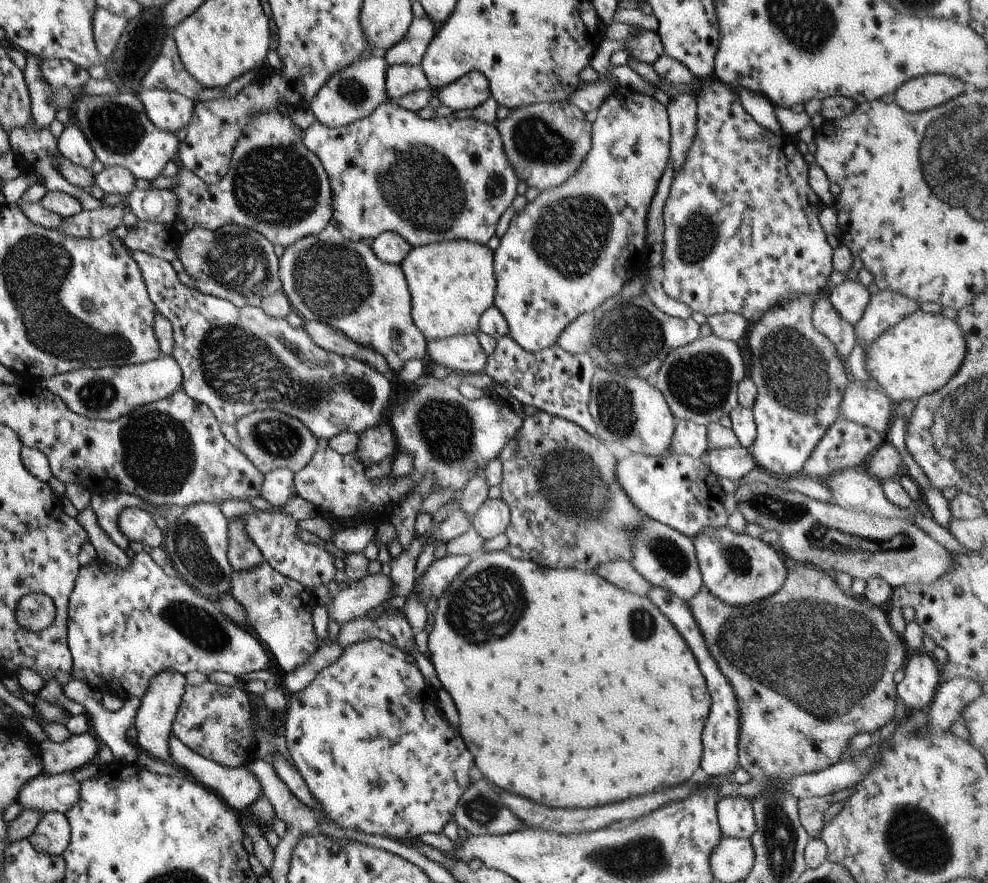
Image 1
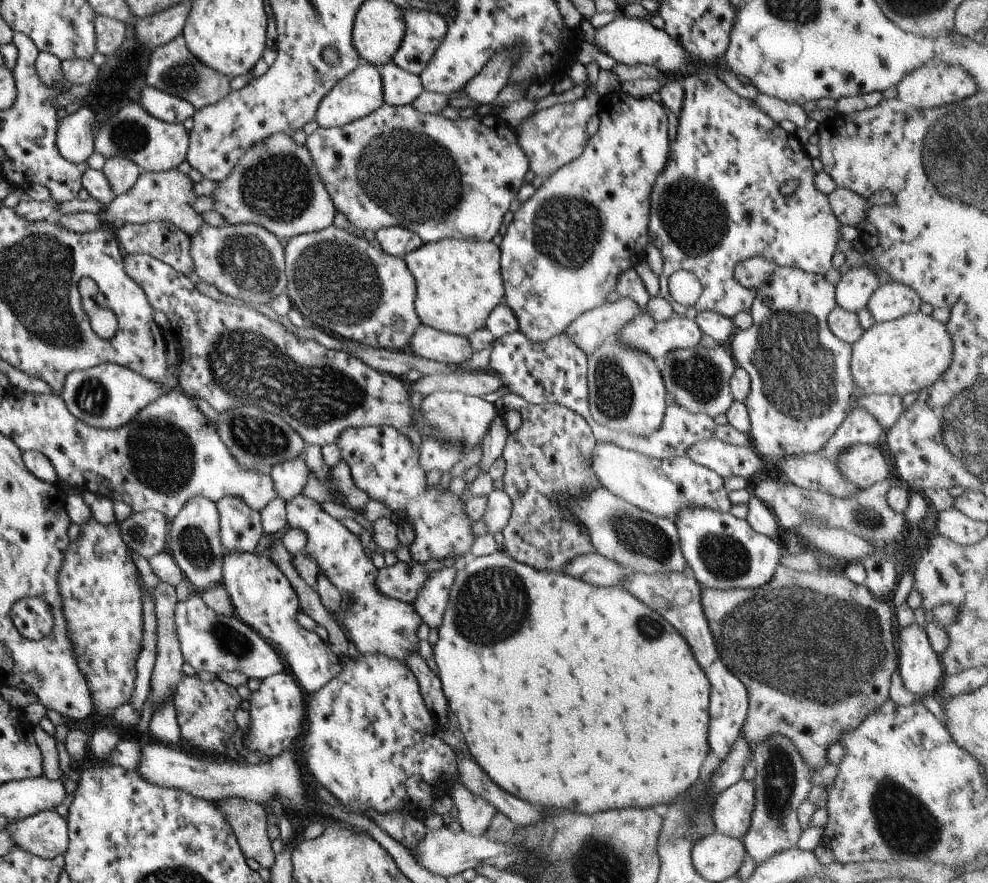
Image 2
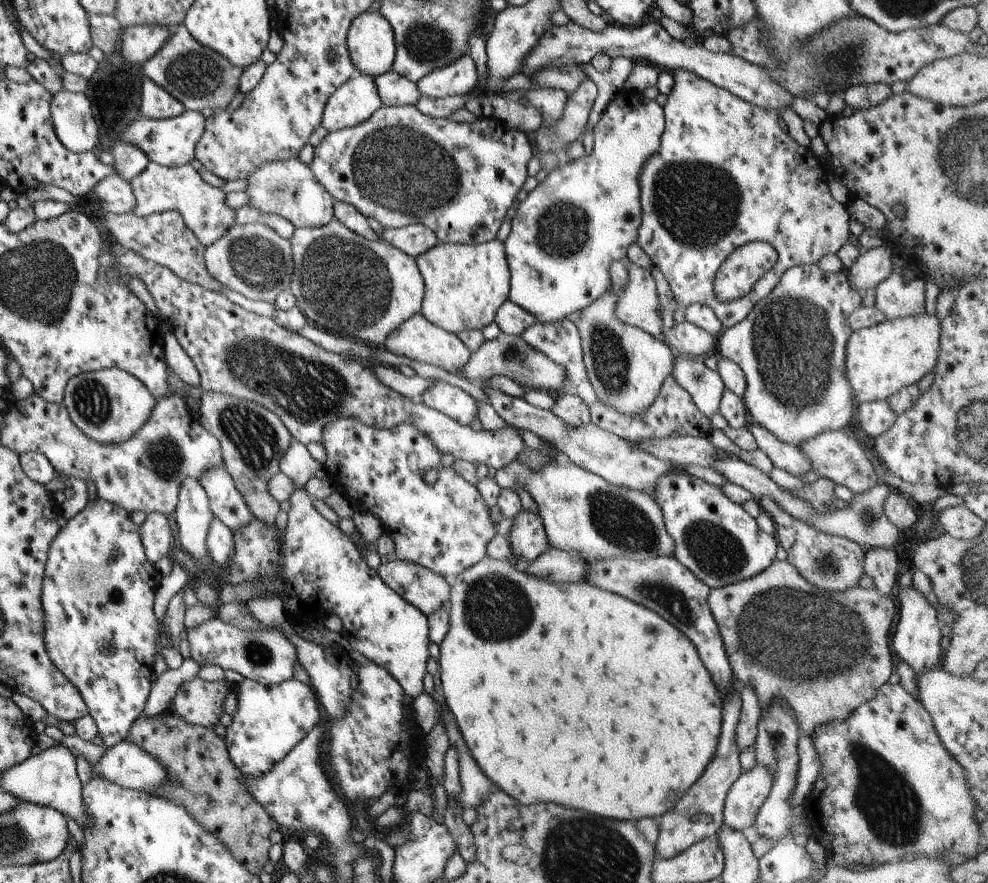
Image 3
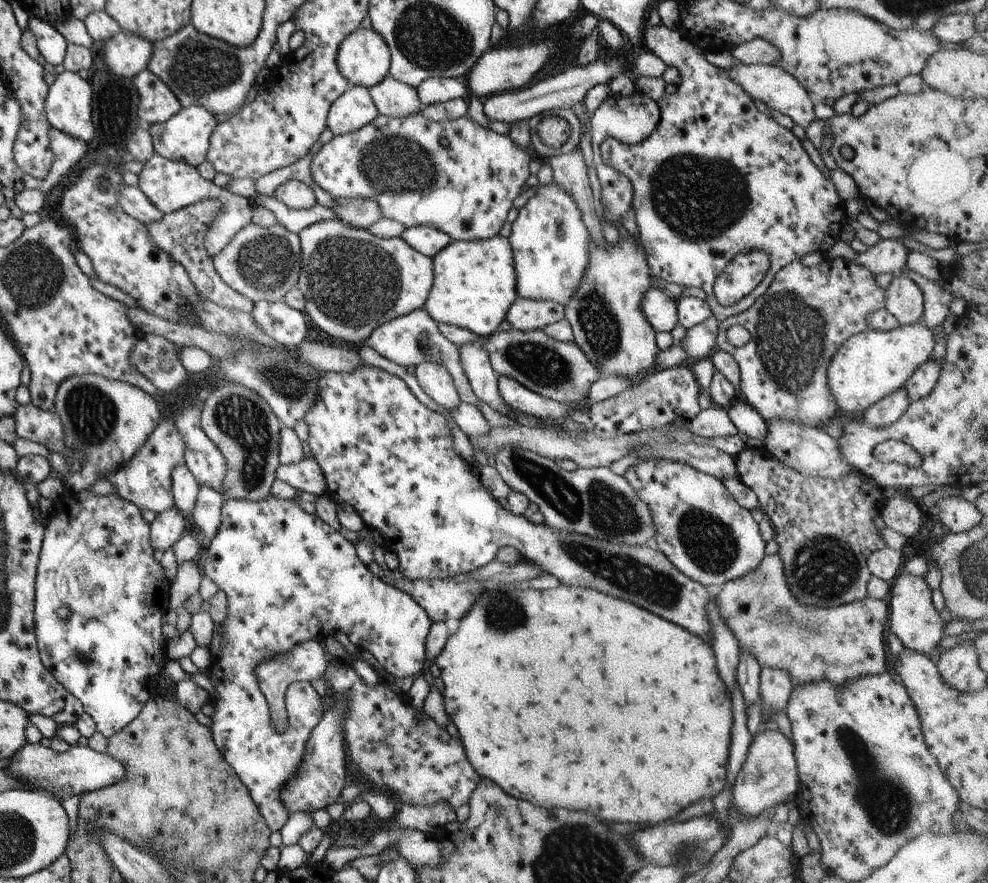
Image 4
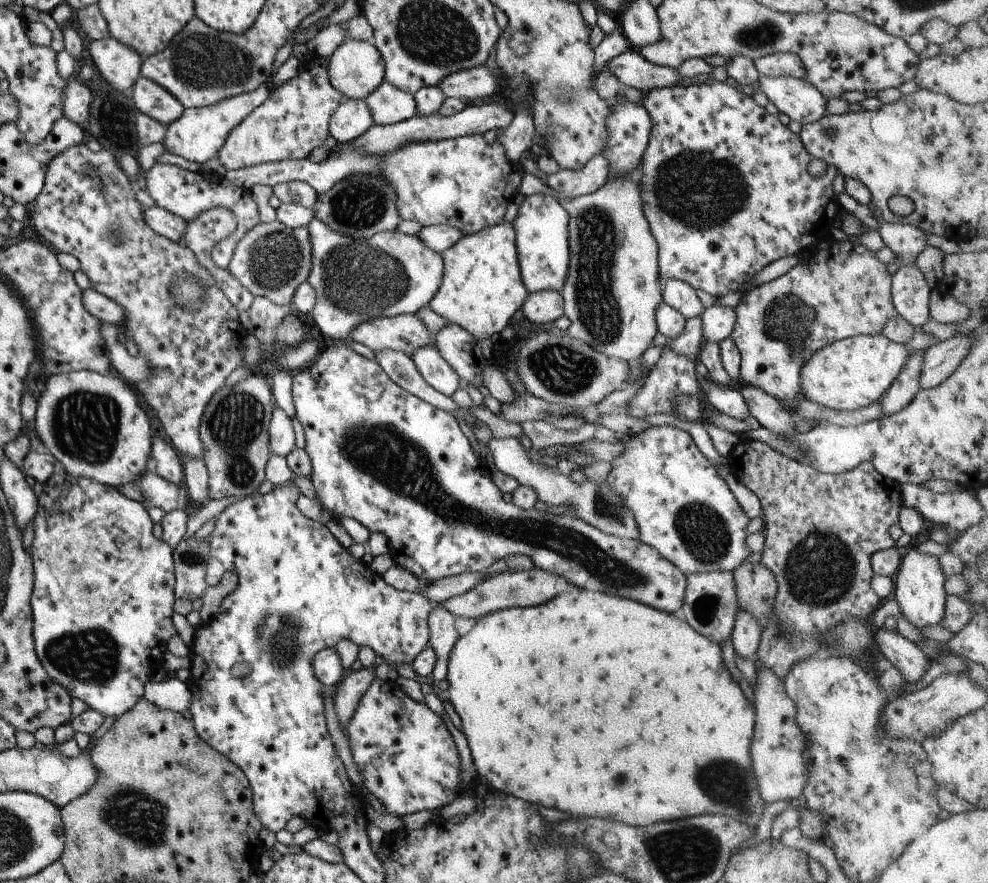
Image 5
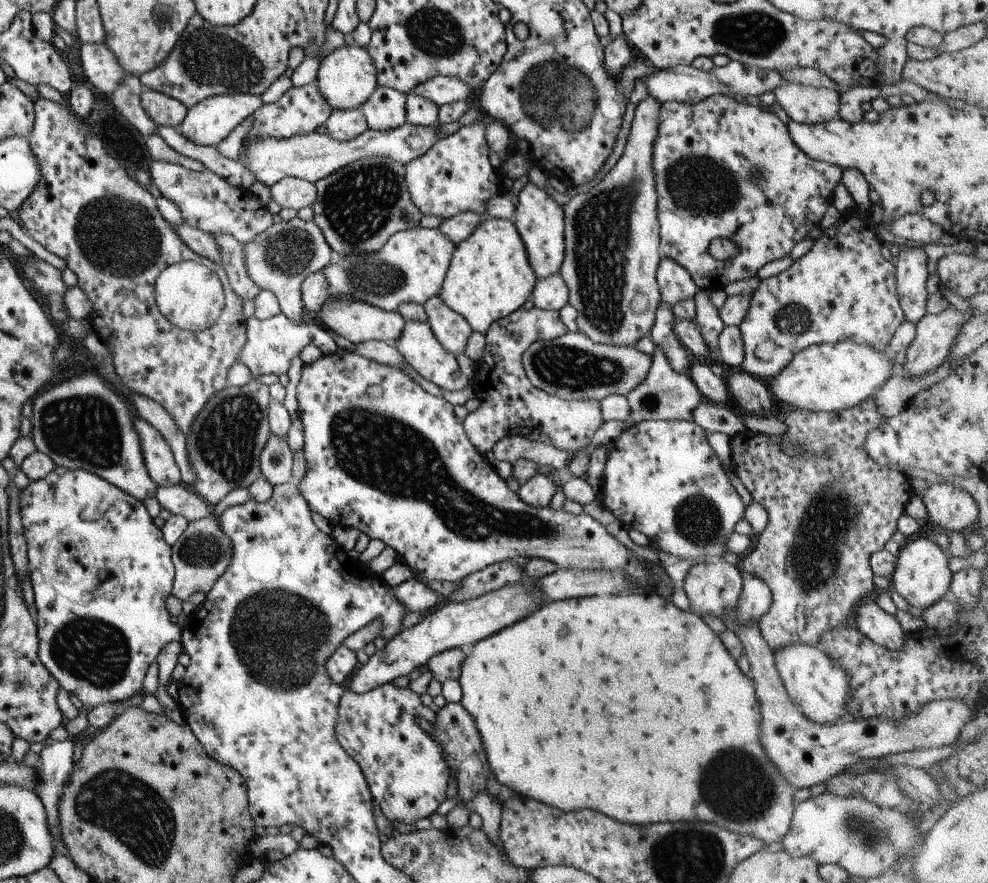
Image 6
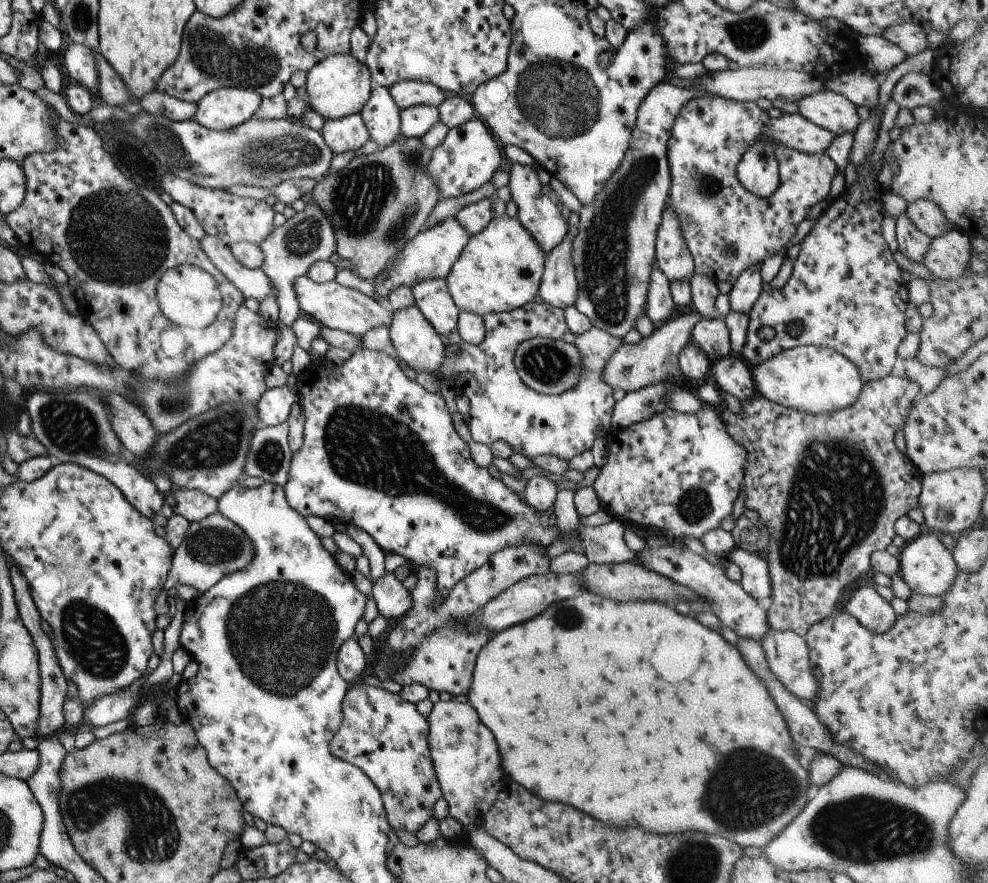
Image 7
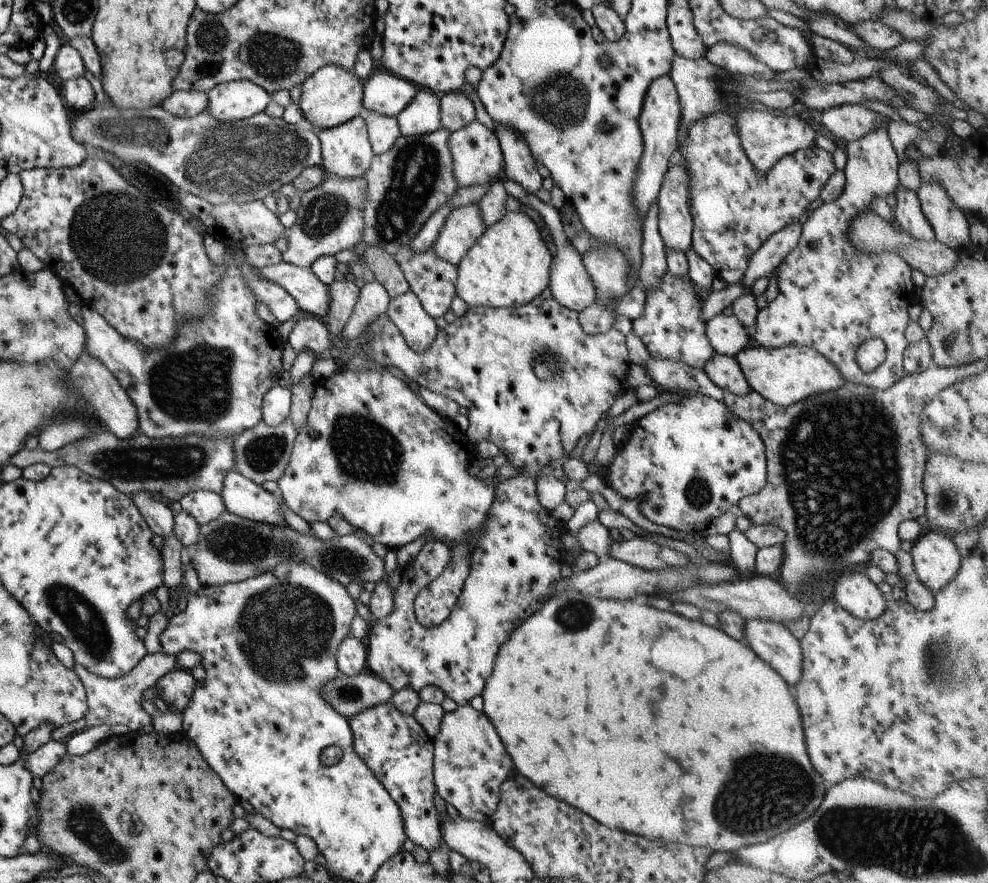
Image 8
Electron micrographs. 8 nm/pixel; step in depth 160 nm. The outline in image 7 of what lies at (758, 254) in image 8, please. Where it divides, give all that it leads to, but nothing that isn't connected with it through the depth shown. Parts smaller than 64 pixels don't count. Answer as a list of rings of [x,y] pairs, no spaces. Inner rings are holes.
[[[760,264],[745,268],[732,285],[729,298],[729,312],[739,312],[747,315],[760,294],[761,282],[759,275]]]

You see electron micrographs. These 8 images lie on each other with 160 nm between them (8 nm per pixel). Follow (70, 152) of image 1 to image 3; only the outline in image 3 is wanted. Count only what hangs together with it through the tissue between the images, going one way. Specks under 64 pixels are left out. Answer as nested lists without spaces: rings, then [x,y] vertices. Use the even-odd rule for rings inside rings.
[[[61,87],[51,95],[49,101],[49,112],[51,115],[53,132],[59,142],[75,154],[92,151],[97,144],[97,125],[91,116],[90,104],[84,93],[74,93]]]

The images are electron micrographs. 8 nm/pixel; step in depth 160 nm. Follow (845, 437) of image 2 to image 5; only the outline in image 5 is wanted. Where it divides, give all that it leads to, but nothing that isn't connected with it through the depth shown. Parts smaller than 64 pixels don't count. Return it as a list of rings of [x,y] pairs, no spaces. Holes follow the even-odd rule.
[[[915,350],[903,364],[901,372],[889,386],[889,389],[879,400],[879,415],[887,416],[895,414],[905,408],[920,390],[917,380],[919,380],[919,370],[921,370],[922,350]]]

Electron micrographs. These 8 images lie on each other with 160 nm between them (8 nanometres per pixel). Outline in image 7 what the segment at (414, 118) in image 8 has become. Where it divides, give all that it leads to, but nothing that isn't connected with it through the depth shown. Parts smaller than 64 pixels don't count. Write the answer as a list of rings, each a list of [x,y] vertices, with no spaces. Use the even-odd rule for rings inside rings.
[[[427,105],[409,106],[400,110],[400,134],[419,139],[437,121],[437,108]]]

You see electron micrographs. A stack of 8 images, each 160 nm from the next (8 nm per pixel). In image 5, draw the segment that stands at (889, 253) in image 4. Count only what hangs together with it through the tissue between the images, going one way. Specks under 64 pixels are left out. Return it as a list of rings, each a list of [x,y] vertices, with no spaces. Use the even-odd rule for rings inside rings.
[[[880,222],[877,231],[879,237],[896,257],[912,259],[926,248],[927,234],[909,224]]]

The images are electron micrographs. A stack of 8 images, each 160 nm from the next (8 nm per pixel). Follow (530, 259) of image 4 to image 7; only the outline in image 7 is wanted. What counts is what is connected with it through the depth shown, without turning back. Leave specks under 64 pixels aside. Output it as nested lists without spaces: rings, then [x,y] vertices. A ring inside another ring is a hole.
[[[511,164],[509,168],[508,188],[510,191],[510,200],[517,206],[517,222],[525,228],[525,232],[531,234],[531,238],[537,242],[537,246],[541,248],[543,256],[547,256],[547,252],[557,246],[567,234],[568,225],[560,214],[557,205],[553,204],[547,196],[543,196],[540,190],[540,183],[537,179],[535,170],[529,166],[521,166],[521,164]]]

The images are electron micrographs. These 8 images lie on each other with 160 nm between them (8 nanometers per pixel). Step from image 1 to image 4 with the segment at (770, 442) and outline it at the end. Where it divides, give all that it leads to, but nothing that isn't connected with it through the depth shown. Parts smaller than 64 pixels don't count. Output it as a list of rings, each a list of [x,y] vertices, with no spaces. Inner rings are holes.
[[[749,250],[734,256],[713,283],[716,301],[723,306],[735,304],[757,286],[767,268],[767,255],[762,252]],[[823,257],[823,260],[813,267],[806,267],[799,261],[793,261],[786,264],[783,268],[780,268],[776,272],[767,290],[760,296],[757,297],[753,304],[749,305],[749,308],[742,310],[740,313],[728,316],[724,318],[718,324],[718,331],[716,334],[716,348],[722,351],[728,352],[738,364],[740,372],[740,385],[738,390],[738,396],[748,405],[751,405],[758,413],[759,416],[765,420],[767,419],[789,419],[790,421],[799,421],[805,423],[807,426],[820,428],[825,425],[828,421],[838,420],[839,410],[836,408],[836,404],[833,402],[831,395],[829,394],[828,388],[826,387],[826,366],[829,359],[833,356],[833,353],[839,348],[839,345],[849,338],[849,336],[863,332],[868,328],[868,316],[873,311],[884,308],[884,296],[885,291],[875,283],[875,275],[872,272],[867,272],[860,264],[851,263],[849,260],[843,259],[842,257],[835,257],[829,259]],[[733,324],[740,324],[749,332],[749,339],[746,344],[741,347],[735,347],[727,342],[725,337],[725,331],[729,326]]]

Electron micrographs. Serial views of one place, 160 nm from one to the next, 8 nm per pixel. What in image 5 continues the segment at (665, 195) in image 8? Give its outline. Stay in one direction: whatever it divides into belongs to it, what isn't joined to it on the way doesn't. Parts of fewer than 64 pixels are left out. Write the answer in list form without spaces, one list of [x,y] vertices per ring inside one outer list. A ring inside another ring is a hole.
[[[666,280],[662,283],[662,302],[677,310],[685,320],[700,316],[704,311],[695,290],[681,280]]]

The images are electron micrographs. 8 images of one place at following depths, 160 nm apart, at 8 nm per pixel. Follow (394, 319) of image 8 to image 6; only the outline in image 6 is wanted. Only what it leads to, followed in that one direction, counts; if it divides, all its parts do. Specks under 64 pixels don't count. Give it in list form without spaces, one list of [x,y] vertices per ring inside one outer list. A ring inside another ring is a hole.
[[[407,322],[393,343],[394,348],[401,354],[411,368],[423,379],[433,383],[436,387],[446,391],[463,390],[468,384],[468,379],[459,371],[456,358],[445,352],[441,344],[435,340],[427,322]]]

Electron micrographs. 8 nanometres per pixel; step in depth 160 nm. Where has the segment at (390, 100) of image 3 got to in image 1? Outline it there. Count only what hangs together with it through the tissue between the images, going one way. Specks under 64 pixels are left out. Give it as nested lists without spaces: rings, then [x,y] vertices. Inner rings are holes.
[[[408,64],[389,65],[385,69],[387,100],[397,101],[402,96],[430,87],[421,67]]]

